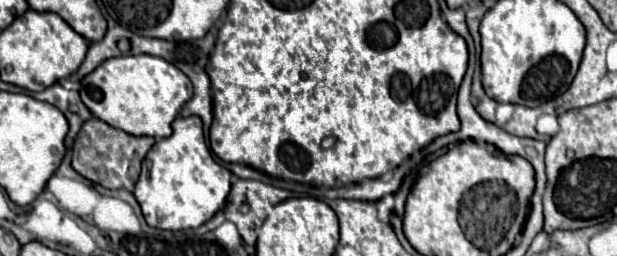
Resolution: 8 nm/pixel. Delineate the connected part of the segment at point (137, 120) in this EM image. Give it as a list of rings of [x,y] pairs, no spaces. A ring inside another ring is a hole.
[[[125,55],[103,61],[81,81],[81,101],[101,121],[129,135],[169,137],[171,123],[191,99],[193,85],[175,65],[153,55]]]

